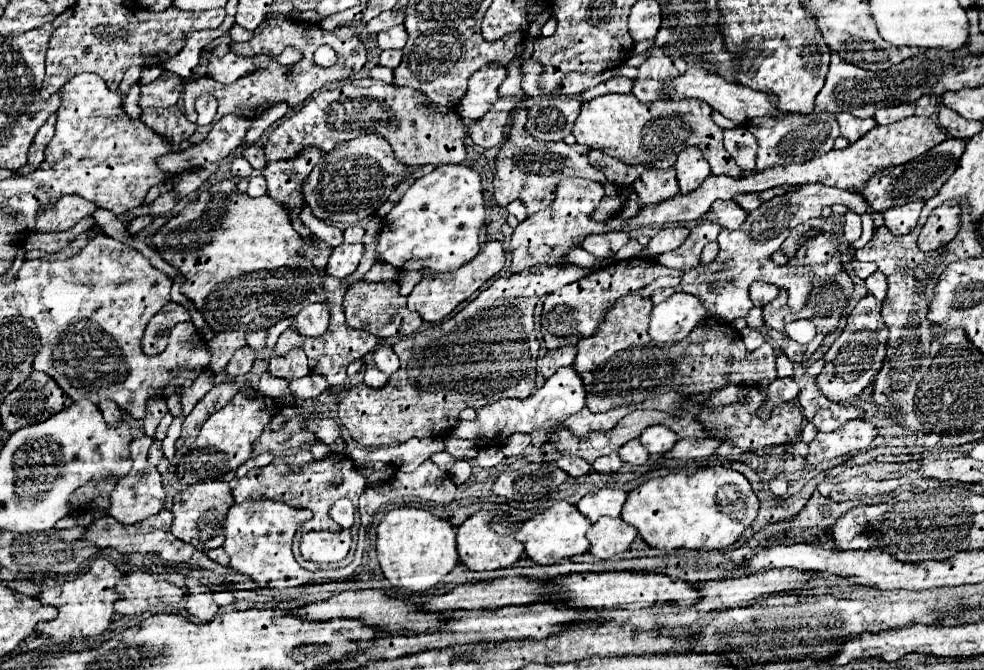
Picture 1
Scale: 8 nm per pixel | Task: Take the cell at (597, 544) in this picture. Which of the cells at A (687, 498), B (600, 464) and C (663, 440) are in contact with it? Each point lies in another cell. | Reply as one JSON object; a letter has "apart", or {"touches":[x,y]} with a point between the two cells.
{"A":{"touches":[629,523]},"B":"apart","C":"apart"}

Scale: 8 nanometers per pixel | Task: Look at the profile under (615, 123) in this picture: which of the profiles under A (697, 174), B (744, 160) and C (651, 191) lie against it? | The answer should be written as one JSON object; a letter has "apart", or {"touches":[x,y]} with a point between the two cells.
{"A":{"touches":[700,151]},"B":{"touches":[730,154]},"C":{"touches":[659,167]}}

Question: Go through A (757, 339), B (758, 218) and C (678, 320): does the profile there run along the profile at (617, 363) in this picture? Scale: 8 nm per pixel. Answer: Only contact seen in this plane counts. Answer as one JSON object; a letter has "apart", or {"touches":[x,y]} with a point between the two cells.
{"A":{"touches":[746,346]},"B":{"touches":[720,319]},"C":{"touches":[673,341]}}

